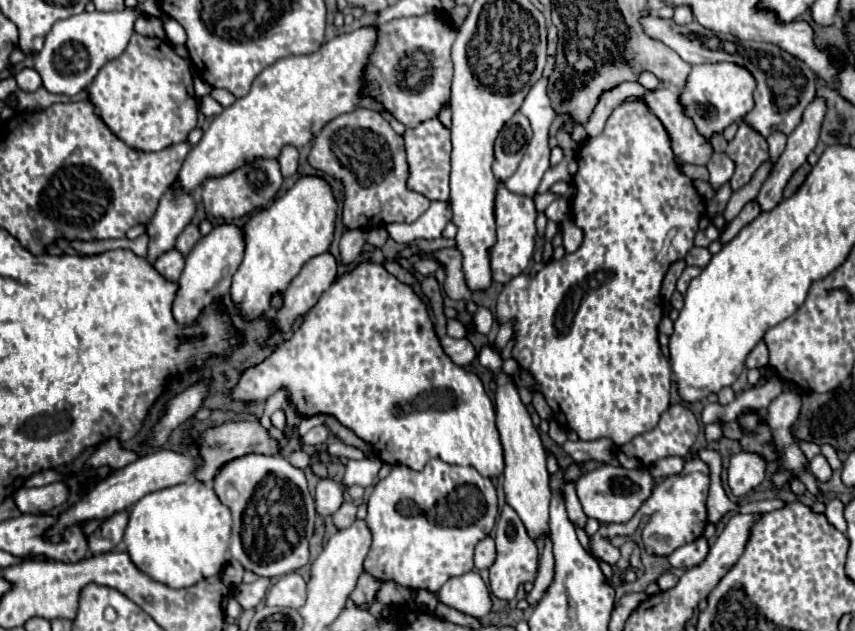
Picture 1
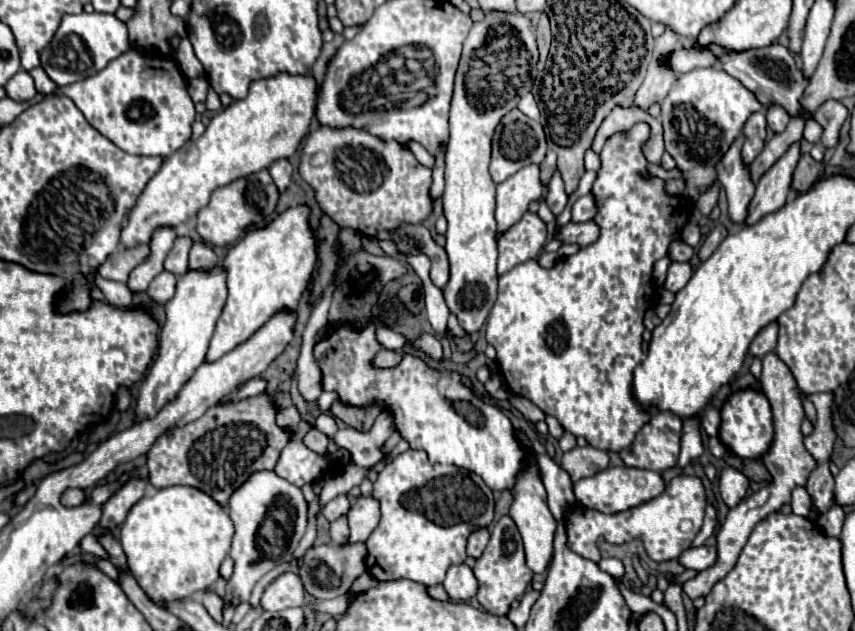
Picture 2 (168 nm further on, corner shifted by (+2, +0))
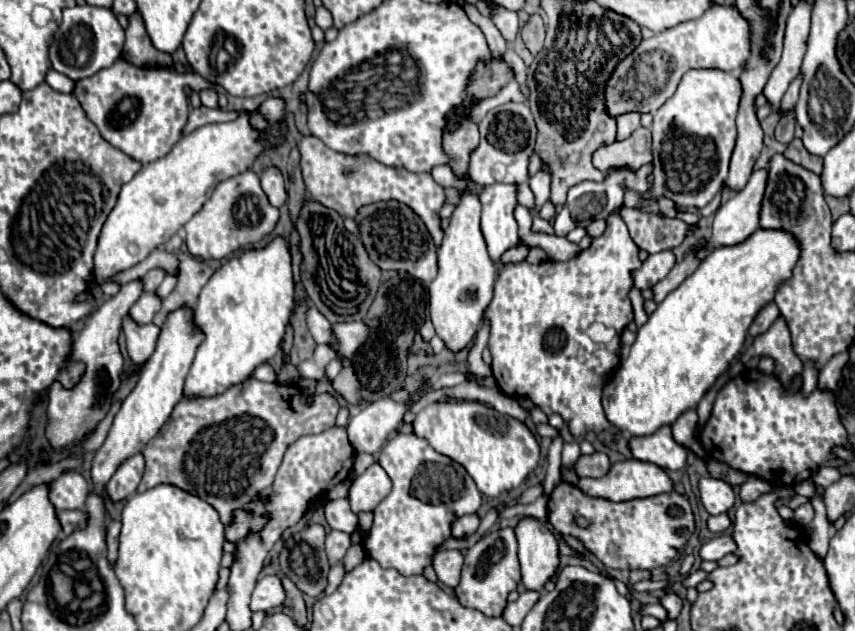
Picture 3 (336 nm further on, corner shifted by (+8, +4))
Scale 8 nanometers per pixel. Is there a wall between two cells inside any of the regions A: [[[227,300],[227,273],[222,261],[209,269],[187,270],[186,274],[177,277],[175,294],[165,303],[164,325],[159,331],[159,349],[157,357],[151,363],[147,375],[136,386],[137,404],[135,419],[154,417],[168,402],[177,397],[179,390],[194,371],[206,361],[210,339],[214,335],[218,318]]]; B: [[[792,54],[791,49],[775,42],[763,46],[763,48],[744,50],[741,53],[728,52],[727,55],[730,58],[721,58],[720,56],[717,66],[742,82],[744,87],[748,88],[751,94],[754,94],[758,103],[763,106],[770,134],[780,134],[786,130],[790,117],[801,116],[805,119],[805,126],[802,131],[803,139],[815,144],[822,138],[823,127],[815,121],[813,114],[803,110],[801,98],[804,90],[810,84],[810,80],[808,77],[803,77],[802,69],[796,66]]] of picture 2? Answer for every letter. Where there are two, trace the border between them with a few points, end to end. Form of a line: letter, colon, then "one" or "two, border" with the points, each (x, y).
A: one
B: two, border (764, 110), (770, 105), (776, 104), (780, 105), (791, 116)

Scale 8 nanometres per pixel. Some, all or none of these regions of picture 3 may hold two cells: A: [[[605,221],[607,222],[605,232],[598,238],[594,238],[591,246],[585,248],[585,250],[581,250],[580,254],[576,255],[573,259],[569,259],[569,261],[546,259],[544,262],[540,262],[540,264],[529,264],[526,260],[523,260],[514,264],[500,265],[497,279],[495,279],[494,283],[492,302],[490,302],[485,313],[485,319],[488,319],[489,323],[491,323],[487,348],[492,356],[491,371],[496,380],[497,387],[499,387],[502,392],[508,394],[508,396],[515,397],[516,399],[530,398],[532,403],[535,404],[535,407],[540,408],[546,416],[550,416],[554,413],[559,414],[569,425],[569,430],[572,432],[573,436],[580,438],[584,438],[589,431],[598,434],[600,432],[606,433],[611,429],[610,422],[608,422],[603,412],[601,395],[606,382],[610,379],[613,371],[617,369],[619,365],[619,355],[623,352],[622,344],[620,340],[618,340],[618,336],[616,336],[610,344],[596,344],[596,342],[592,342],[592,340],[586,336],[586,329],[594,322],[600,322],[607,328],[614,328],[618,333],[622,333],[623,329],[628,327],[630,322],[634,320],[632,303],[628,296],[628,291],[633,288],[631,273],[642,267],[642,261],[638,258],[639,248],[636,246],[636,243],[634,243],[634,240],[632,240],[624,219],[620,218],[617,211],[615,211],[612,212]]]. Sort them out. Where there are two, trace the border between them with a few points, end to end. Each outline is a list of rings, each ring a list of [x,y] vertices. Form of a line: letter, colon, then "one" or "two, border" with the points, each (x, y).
A: one

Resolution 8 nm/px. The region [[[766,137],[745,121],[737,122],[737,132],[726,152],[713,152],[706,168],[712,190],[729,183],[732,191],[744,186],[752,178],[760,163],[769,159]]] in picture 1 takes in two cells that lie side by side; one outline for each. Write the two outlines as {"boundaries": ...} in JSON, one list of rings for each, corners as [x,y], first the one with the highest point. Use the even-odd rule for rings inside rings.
{"boundaries":[[[[745,121],[737,122],[737,132],[725,153],[735,165],[734,174],[729,180],[732,191],[748,183],[760,163],[770,158],[766,137]]],[[[713,152],[712,157],[706,165],[712,190],[717,193],[718,189],[729,183],[734,174],[734,161],[725,152]]]]}

